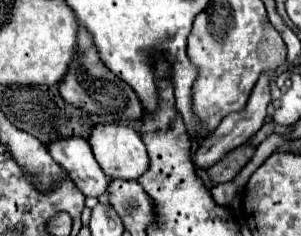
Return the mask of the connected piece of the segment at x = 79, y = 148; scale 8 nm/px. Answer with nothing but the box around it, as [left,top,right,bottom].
[48,138,108,196]

